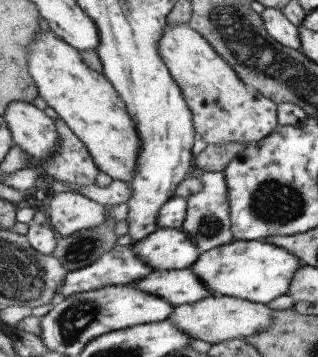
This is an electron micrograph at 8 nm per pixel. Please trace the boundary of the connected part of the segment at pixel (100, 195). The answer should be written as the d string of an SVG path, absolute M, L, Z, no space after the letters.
M112 179L106 187L99 187L94 184L79 186L79 184L64 184L71 191L81 194L89 200L93 200L103 206L114 206L126 203L131 198L131 188L127 182Z

